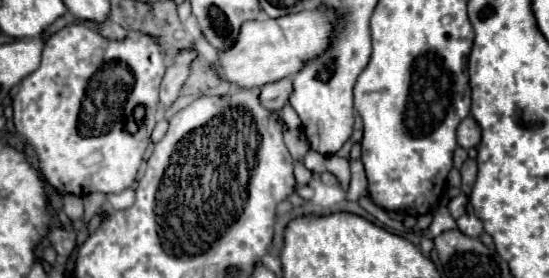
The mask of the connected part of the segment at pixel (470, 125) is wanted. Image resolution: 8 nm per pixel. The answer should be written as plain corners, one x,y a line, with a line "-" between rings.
468,115
456,129
456,137
458,137
458,145
464,149
476,147
478,139
480,139
480,131
478,131
478,123
474,123
474,119

